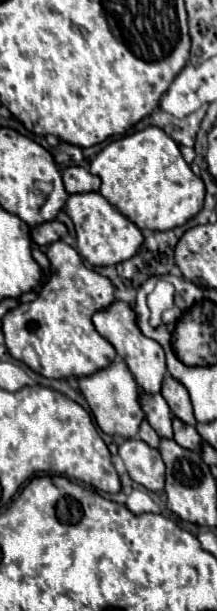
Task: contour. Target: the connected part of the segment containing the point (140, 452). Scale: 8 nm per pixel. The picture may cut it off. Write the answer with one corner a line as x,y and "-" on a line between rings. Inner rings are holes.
127,439
119,445
119,457
123,459
129,477
153,493
163,493
165,465
157,449
151,449
139,439

